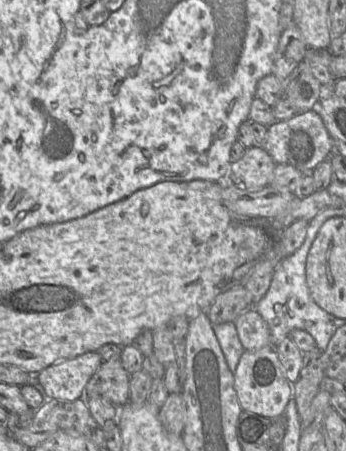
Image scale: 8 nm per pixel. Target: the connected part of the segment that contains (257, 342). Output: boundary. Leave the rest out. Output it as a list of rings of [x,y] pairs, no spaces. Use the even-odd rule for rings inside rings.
[[[249,308],[234,321],[239,339],[247,351],[271,347],[271,333],[267,323],[254,309]]]

